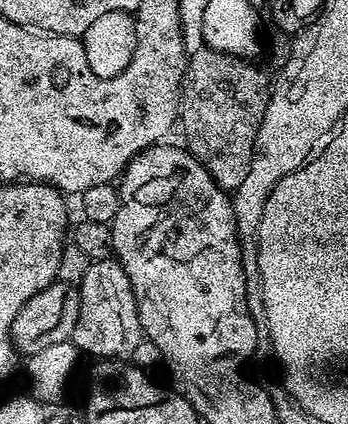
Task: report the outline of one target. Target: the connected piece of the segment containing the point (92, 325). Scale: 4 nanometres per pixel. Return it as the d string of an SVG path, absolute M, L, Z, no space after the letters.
M117 259L95 260L88 266L88 274L84 274L82 283L77 285L79 292L79 317L76 320L72 341L82 354L87 357L102 356L98 358L122 358L125 352L134 352L138 343L143 343L144 333L140 314L136 306L136 298L132 286L128 282L128 274L119 266Z

